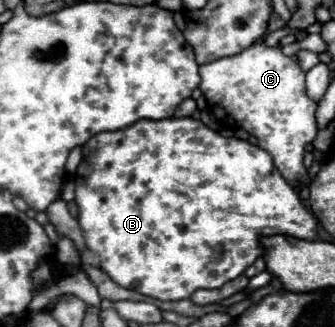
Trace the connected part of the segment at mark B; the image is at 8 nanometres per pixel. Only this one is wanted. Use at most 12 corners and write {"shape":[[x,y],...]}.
{"shape":[[193,117],[83,145],[87,249],[121,287],[219,289],[319,239],[267,151]]}

